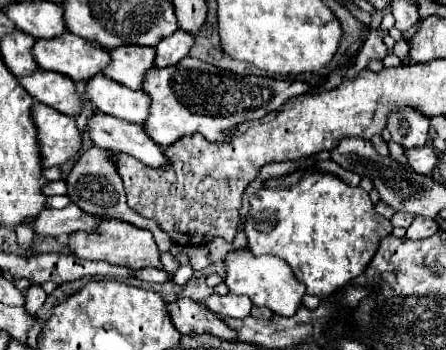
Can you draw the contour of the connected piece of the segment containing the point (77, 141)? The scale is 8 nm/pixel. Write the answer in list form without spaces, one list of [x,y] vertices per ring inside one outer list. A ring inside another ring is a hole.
[[[35,102],[33,120],[39,130],[45,168],[63,166],[83,150],[83,134],[73,116],[65,116],[51,106]]]

